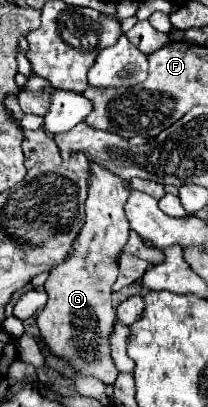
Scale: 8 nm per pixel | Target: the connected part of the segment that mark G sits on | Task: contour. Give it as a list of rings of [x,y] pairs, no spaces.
[[[90,162],[86,224],[76,238],[74,254],[64,264],[52,268],[50,278],[44,284],[48,302],[36,316],[40,334],[54,356],[68,362],[78,374],[94,376],[110,386],[120,374],[110,356],[110,338],[116,324],[112,284],[118,276],[116,260],[130,232],[128,218],[124,218],[128,196],[130,190],[126,180],[120,180],[120,176],[108,172],[108,168]]]

